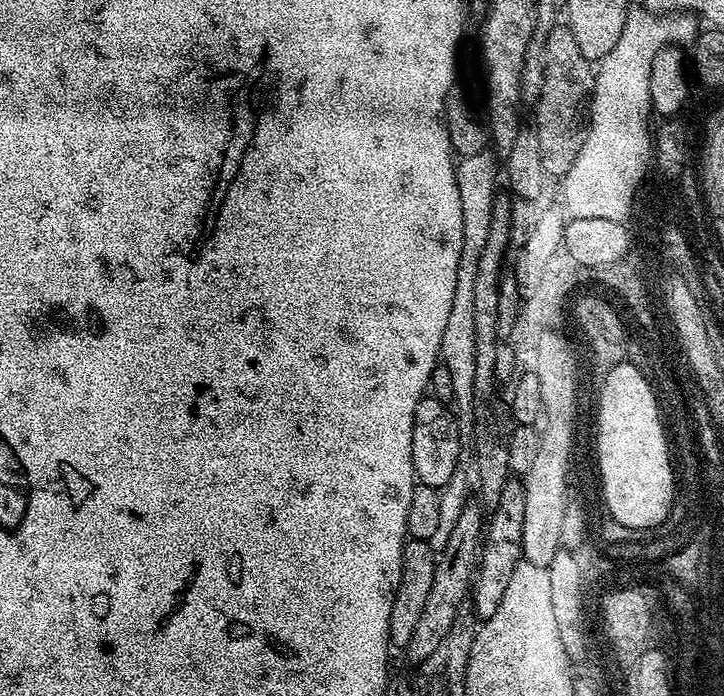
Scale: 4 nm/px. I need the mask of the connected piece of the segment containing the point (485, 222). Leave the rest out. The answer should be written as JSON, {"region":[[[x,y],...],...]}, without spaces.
{"region":[[[487,151],[473,156],[465,156],[456,164],[458,199],[462,201],[462,258],[458,262],[458,282],[454,290],[454,306],[450,306],[450,318],[446,318],[446,330],[442,333],[439,359],[447,368],[454,382],[452,400],[455,404],[456,421],[460,427],[461,445],[471,445],[476,425],[474,406],[474,278],[478,271],[478,258],[489,237],[491,204],[498,185],[496,185],[496,164],[488,157]]]}

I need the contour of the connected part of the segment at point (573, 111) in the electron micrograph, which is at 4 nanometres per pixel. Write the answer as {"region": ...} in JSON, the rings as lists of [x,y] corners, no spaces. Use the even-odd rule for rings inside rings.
{"region":[[[560,27],[550,30],[544,40],[544,53],[547,55],[547,83],[540,101],[540,119],[534,125],[536,152],[540,155],[538,163],[545,177],[563,178],[570,166],[574,166],[574,158],[578,158],[578,150],[584,141],[586,113],[594,87],[594,68],[578,50],[574,34]]]}

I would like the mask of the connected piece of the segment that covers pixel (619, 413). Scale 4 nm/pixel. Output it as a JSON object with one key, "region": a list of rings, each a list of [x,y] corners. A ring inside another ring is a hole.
{"region":[[[630,363],[614,365],[612,369],[602,379],[600,392],[598,391],[598,421],[600,420],[600,433],[596,436],[596,460],[600,463],[600,484],[604,487],[604,504],[607,515],[613,517],[622,524],[625,530],[635,528],[659,528],[668,516],[668,511],[672,506],[672,499],[676,485],[668,480],[668,460],[662,455],[662,437],[660,437],[660,424],[654,422],[654,406],[652,398],[656,395],[653,391],[651,382]]]}

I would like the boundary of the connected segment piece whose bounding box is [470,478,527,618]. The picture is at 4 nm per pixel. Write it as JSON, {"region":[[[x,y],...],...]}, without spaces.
{"region":[[[508,479],[506,486],[502,486],[502,498],[498,498],[498,506],[491,509],[490,517],[487,519],[476,575],[470,589],[470,599],[476,608],[477,617],[487,618],[494,614],[494,610],[498,610],[498,602],[502,602],[502,594],[506,594],[506,586],[510,578],[514,578],[514,570],[522,563],[522,528],[526,513],[526,494],[523,479]]]}

